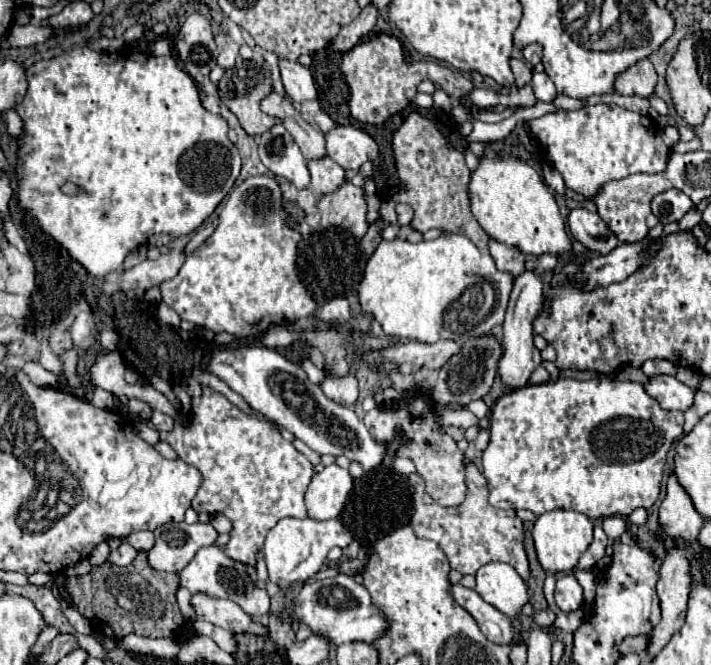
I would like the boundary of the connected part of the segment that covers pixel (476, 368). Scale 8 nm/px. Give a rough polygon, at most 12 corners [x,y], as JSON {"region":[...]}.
{"region":[[501,338],[465,340],[439,368],[435,400],[467,406],[493,386]]}

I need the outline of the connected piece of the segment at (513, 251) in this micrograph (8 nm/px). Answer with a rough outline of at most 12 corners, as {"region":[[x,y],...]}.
{"region":[[489,242],[501,272],[513,278],[525,272],[525,256],[517,248]]}

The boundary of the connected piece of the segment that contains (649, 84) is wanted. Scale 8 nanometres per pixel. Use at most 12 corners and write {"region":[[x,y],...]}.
{"region":[[649,58],[615,78],[623,96],[651,96],[657,74]]}

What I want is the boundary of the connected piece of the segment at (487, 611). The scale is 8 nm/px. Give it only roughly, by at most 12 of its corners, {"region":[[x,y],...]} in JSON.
{"region":[[451,584],[451,596],[475,618],[487,640],[511,644],[511,618],[475,590]]}

